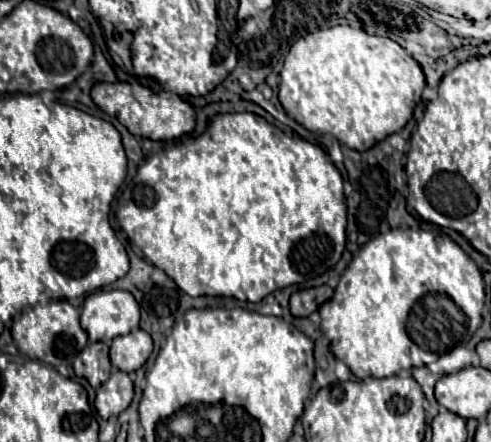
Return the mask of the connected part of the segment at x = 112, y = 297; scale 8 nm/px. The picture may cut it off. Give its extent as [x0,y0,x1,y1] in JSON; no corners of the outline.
[80,290,140,344]

